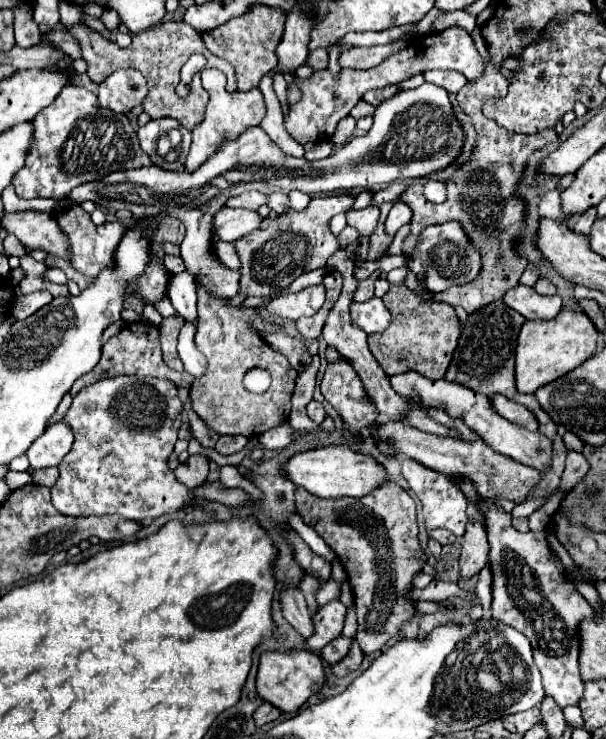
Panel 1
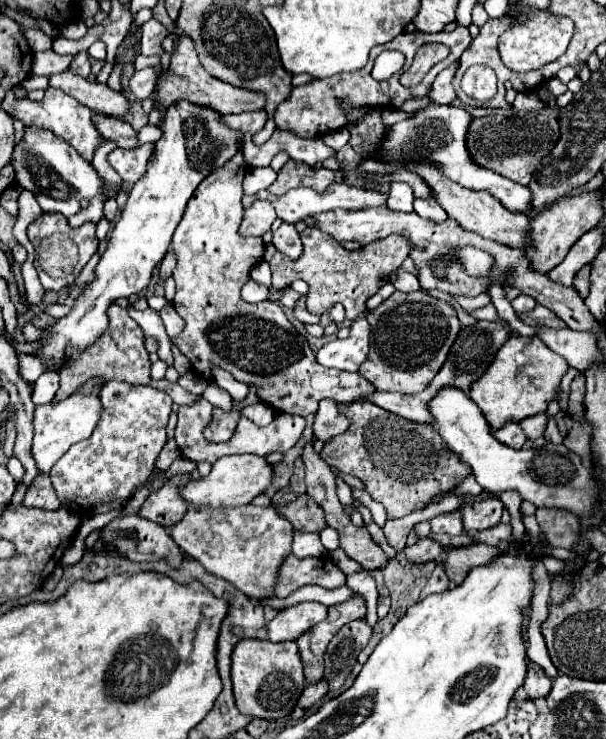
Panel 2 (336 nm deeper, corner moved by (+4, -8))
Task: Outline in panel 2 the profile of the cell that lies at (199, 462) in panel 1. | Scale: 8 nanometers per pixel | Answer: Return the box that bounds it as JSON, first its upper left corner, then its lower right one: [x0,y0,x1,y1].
[138,475,190,527]

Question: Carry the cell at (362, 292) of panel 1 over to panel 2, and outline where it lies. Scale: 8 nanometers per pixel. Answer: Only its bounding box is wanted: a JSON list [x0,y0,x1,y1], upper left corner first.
[270,227,408,319]

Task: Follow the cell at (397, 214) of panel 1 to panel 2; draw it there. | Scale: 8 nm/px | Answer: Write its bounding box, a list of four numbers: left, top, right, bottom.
[388,183,414,213]

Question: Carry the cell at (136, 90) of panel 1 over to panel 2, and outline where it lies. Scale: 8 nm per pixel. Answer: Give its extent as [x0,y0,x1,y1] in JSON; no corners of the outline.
[130,67,160,101]

